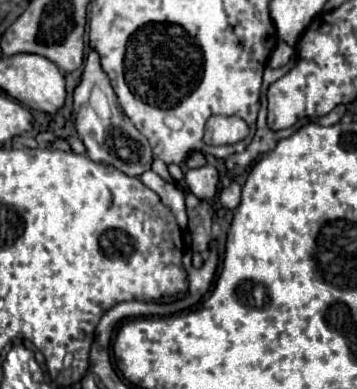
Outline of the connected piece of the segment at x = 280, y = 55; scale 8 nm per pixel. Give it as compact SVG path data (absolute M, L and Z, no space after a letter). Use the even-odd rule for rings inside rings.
M279 41L279 45L275 47L275 51L273 51L271 59L269 59L269 67L273 67L273 69L283 67L283 65L289 61L289 57L291 57L291 55L293 55L293 47L289 47L287 43Z

